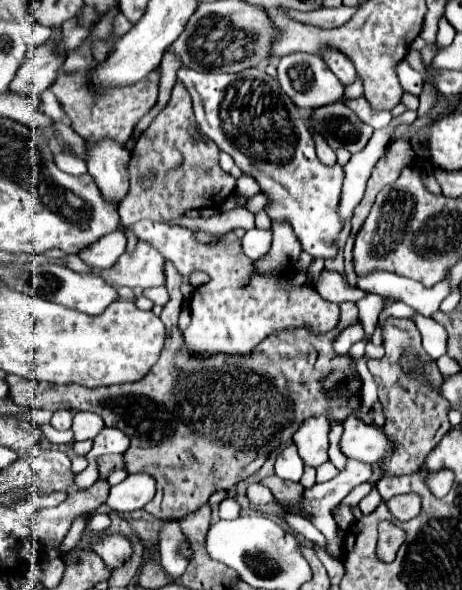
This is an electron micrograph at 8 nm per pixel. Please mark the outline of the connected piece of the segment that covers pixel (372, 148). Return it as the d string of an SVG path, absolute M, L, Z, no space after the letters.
M407 110L402 115L394 117L388 128L376 130L372 134L370 142L366 144L366 148L362 152L354 154L348 160L348 164L344 166L346 178L344 178L342 200L340 200L340 206L338 206L338 214L340 214L342 222L350 220L354 206L362 200L366 182L370 178L370 172L372 172L376 160L380 158L380 154L384 152L384 146L388 144L390 136L395 135L395 130L400 124L410 125L415 121L417 116L417 111Z

